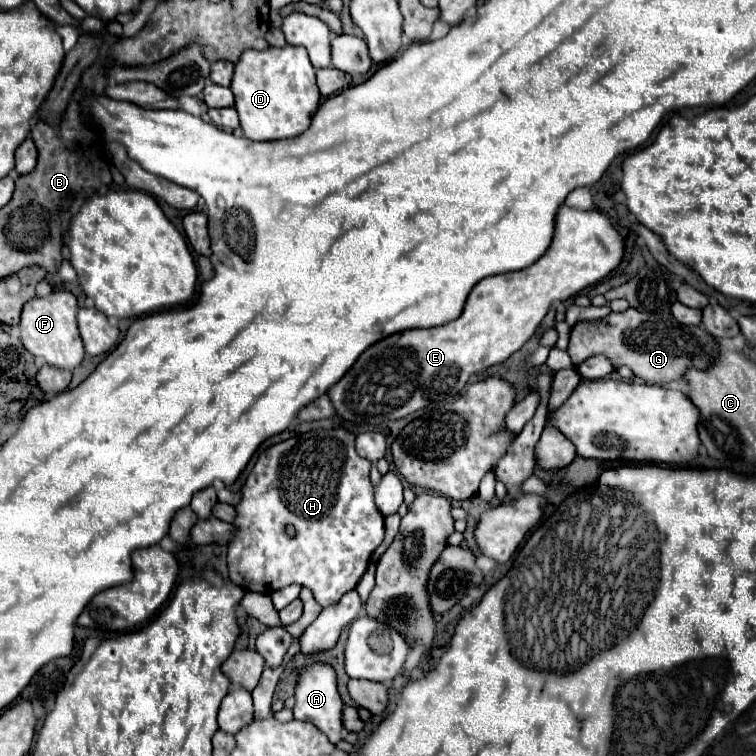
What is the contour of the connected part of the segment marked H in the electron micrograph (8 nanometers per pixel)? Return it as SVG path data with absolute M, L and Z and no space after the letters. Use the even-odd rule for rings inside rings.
M345 429L309 431L265 449L241 489L243 497L237 505L237 519L233 521L239 533L229 543L227 555L231 581L245 591L265 595L297 583L309 587L321 607L337 603L347 591L355 589L385 535L385 521L373 501L375 489L369 481L369 471L371 461L355 453L355 435ZM289 523L297 529L295 539L285 535L285 525Z

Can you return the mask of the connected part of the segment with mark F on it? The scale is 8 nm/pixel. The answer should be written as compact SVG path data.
M55 291L49 297L35 297L29 301L29 305L23 307L21 313L21 341L25 349L33 355L43 359L47 365L57 367L57 369L69 369L73 371L75 367L81 365L85 357L83 341L77 329L77 299L71 291Z

